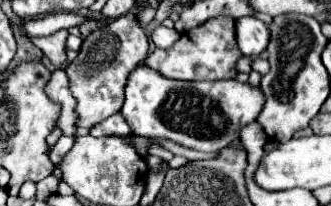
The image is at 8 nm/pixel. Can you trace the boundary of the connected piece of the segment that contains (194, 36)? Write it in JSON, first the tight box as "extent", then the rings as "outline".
{"extent":[143,16,241,80],"outline":[[[215,16],[205,24],[189,30],[183,34],[183,52],[181,52],[181,38],[169,50],[155,50],[149,54],[143,64],[161,72],[165,78],[173,80],[229,80],[235,78],[237,70],[235,64],[241,58],[241,50],[237,48],[235,40],[235,18],[231,16]]]}

